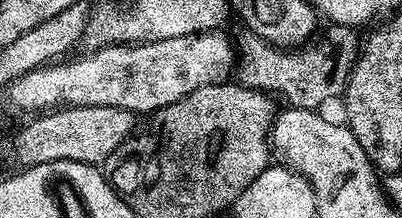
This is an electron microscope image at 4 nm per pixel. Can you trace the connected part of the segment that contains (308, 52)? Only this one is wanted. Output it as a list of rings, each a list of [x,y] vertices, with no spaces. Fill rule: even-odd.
[[[329,25],[327,29],[324,35],[321,33],[307,44],[291,50],[282,50],[262,40],[257,34],[244,32],[234,42],[238,51],[234,74],[239,85],[262,90],[277,99],[285,98],[289,107],[298,110],[319,111],[323,102],[328,102],[331,98],[339,99],[348,87],[348,78],[360,56],[362,34],[355,26]]]

